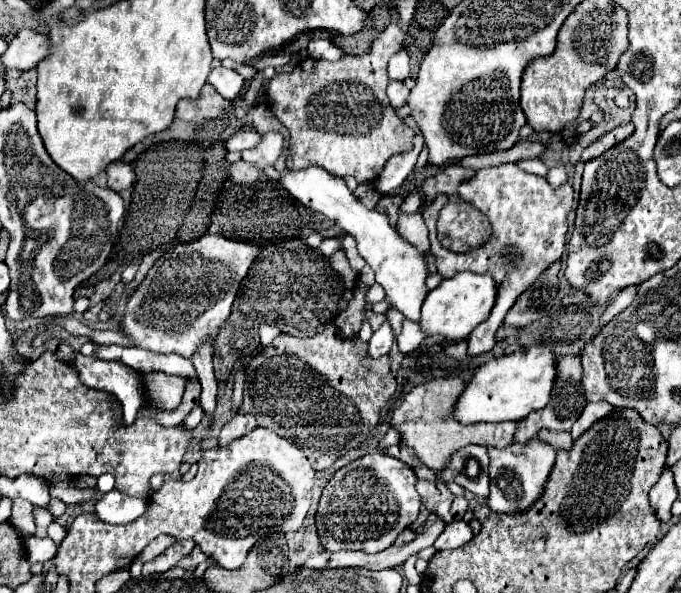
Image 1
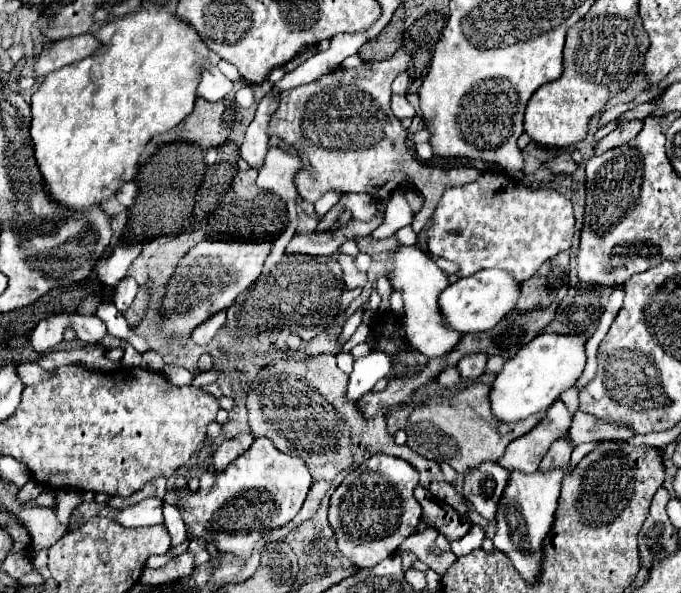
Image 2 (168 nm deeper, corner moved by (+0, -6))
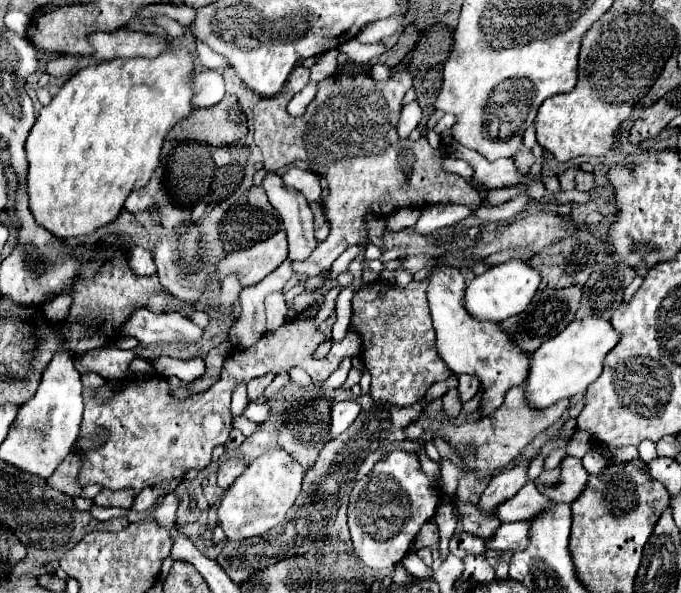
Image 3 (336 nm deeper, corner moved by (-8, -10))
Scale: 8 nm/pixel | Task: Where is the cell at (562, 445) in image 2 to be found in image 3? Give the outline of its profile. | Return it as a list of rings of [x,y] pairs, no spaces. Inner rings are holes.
[[[567,456],[561,462],[561,476],[559,482],[553,488],[545,488],[541,486],[539,490],[549,496],[553,502],[565,502],[571,504],[573,500],[577,500],[577,496],[581,496],[581,492],[585,490],[585,484],[589,480],[587,470],[583,468],[579,458]]]

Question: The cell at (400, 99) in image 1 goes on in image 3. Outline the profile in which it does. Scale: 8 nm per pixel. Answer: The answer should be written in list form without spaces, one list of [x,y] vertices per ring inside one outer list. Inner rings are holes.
[[[411,102],[407,104],[403,110],[401,110],[401,118],[399,118],[399,124],[397,124],[397,134],[401,138],[409,138],[411,130],[419,124],[421,120],[421,108],[417,102]]]

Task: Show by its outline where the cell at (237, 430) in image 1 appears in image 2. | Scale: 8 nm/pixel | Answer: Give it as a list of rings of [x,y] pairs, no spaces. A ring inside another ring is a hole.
[[[249,432],[225,440],[225,442],[213,452],[213,464],[215,464],[215,468],[217,468],[217,470],[225,470],[225,466],[229,466],[239,454],[243,454],[243,452],[251,446],[253,440],[255,440],[255,436],[249,434]]]

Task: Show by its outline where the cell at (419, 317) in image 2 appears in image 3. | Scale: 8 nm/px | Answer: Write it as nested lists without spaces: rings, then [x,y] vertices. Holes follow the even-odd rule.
[[[435,266],[429,274],[429,306],[437,332],[437,352],[449,364],[453,374],[473,374],[481,382],[481,416],[489,416],[495,412],[505,398],[505,392],[513,386],[523,386],[525,376],[529,376],[529,358],[517,344],[509,332],[501,328],[501,324],[473,320],[469,316],[463,296],[465,296],[465,280],[457,268],[451,266]]]

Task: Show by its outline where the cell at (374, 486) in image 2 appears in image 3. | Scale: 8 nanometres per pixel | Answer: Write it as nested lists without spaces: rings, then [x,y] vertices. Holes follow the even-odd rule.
[[[393,450],[389,452],[383,460],[379,460],[373,470],[361,478],[351,492],[349,500],[349,530],[351,530],[351,540],[355,546],[355,554],[365,562],[365,566],[373,570],[381,568],[391,568],[397,562],[403,560],[407,554],[413,538],[421,530],[421,526],[433,518],[435,508],[439,504],[439,490],[431,486],[431,478],[421,470],[417,454],[407,452],[407,450]]]

